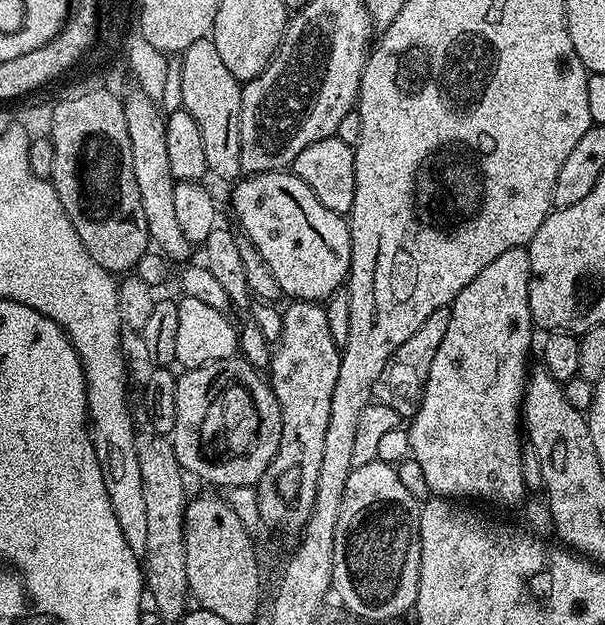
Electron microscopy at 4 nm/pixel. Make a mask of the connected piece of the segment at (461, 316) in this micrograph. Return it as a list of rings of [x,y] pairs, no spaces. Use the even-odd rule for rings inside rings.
[[[523,247],[521,249],[509,249],[504,251],[504,255],[492,259],[460,295],[456,295],[453,305],[449,306],[450,318],[448,319],[448,331],[441,341],[440,347],[436,350],[436,356],[432,358],[432,368],[428,370],[428,379],[424,383],[422,399],[418,402],[418,410],[408,421],[408,436],[410,438],[409,456],[414,457],[418,464],[418,469],[422,472],[422,477],[426,480],[429,491],[435,497],[448,497],[451,499],[466,499],[462,497],[483,497],[486,501],[491,501],[494,505],[517,505],[523,504],[528,490],[524,483],[524,471],[522,470],[522,447],[524,444],[524,433],[520,426],[522,419],[522,395],[526,391],[526,378],[528,376],[528,364],[526,356],[530,353],[530,344],[534,341],[536,326],[534,316],[530,314],[530,304],[528,303],[528,291],[530,290],[530,272],[532,263],[530,262],[530,250]]]

